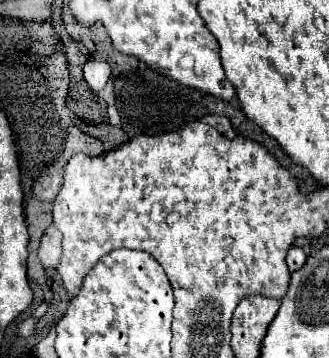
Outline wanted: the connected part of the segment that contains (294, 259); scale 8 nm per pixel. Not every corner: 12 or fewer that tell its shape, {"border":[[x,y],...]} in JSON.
{"border":[[290,247],[286,261],[290,271],[306,263],[306,253],[300,247]]}

